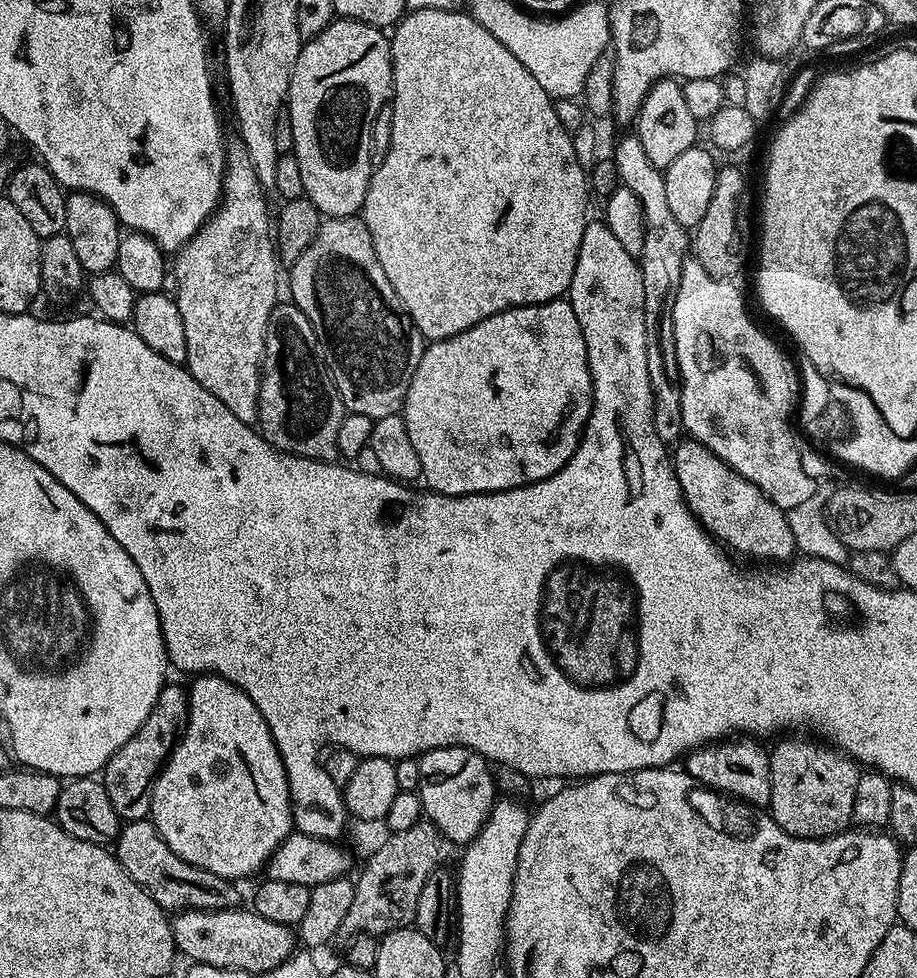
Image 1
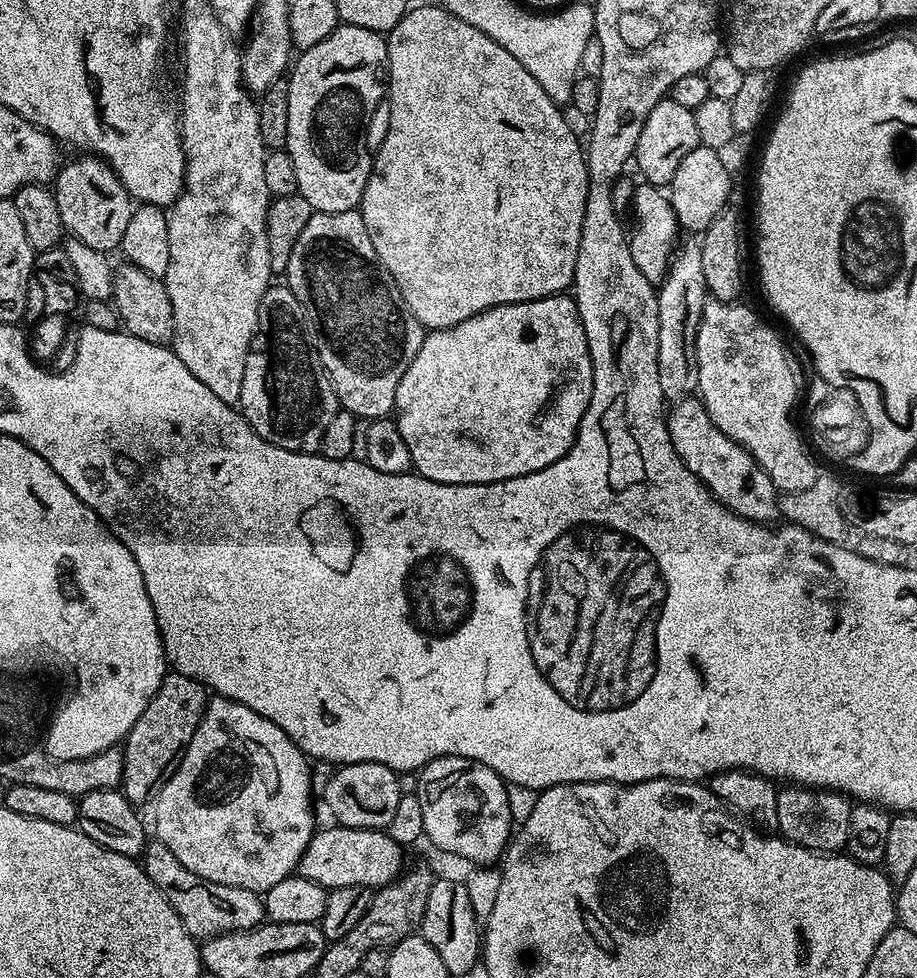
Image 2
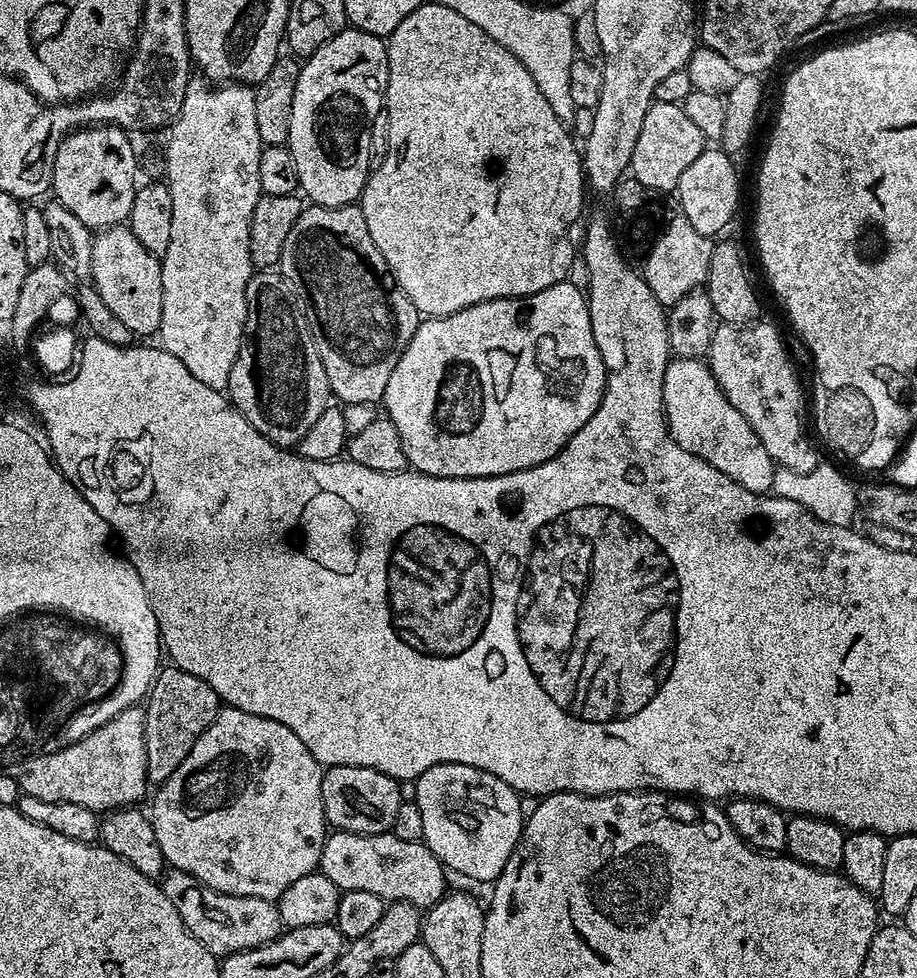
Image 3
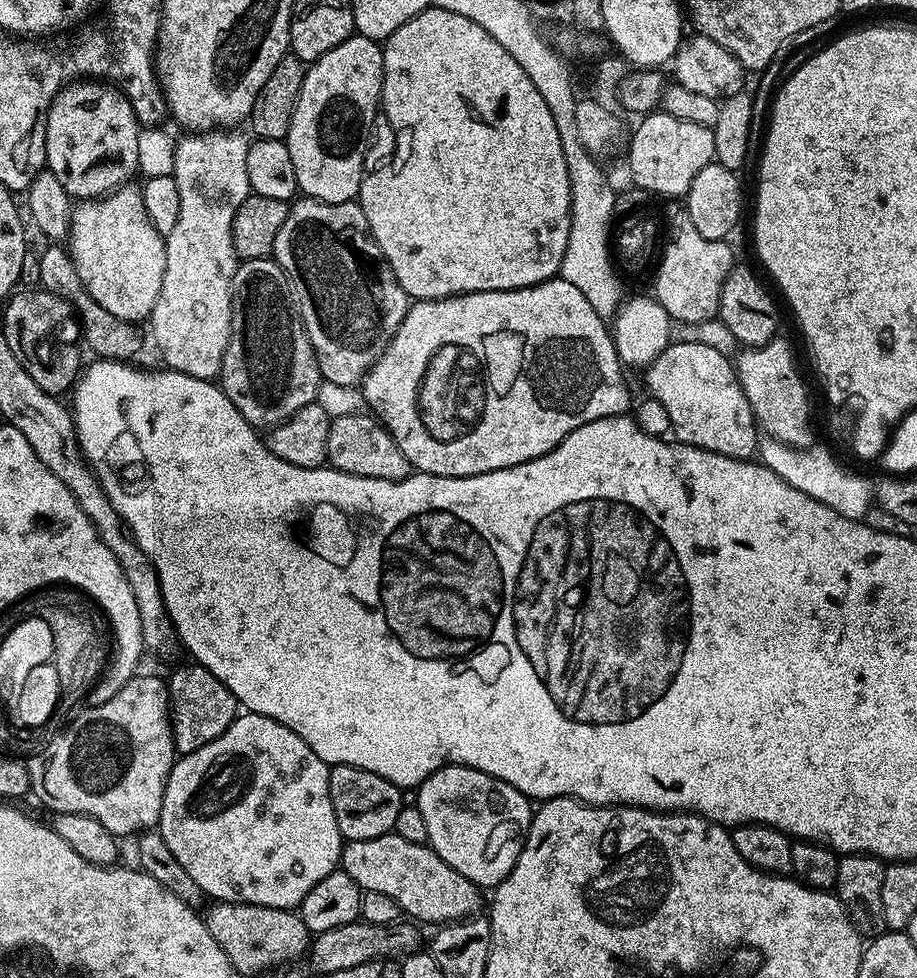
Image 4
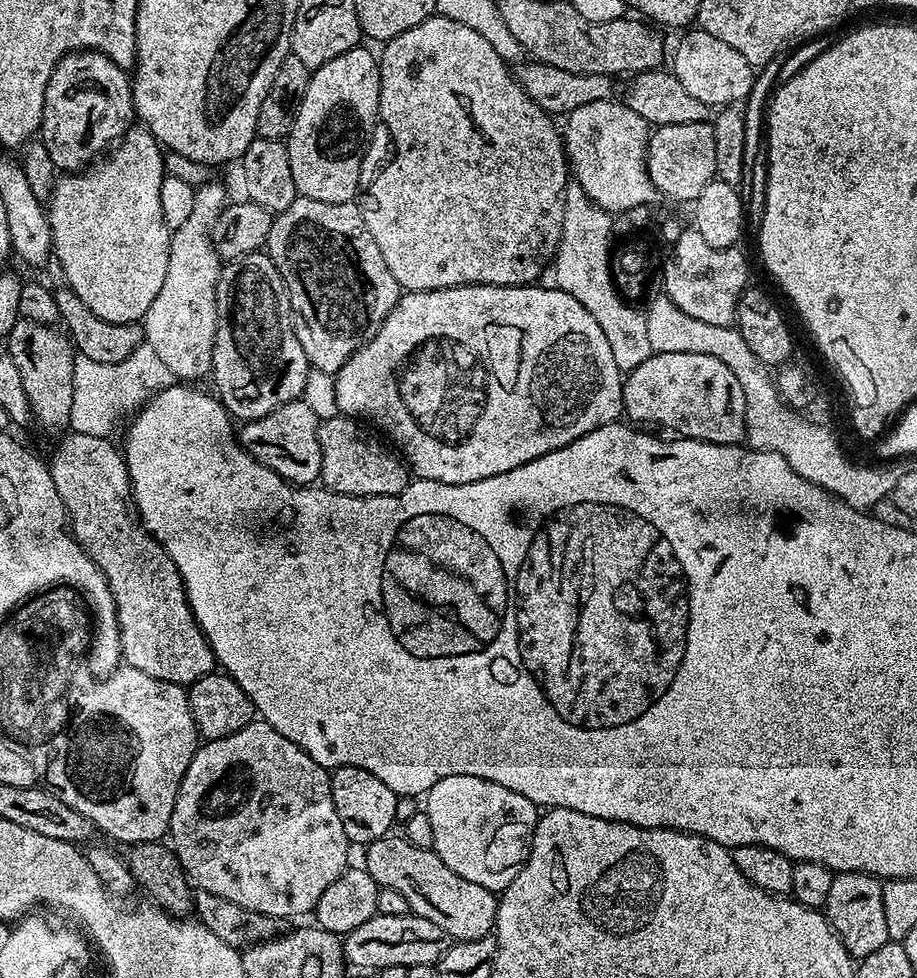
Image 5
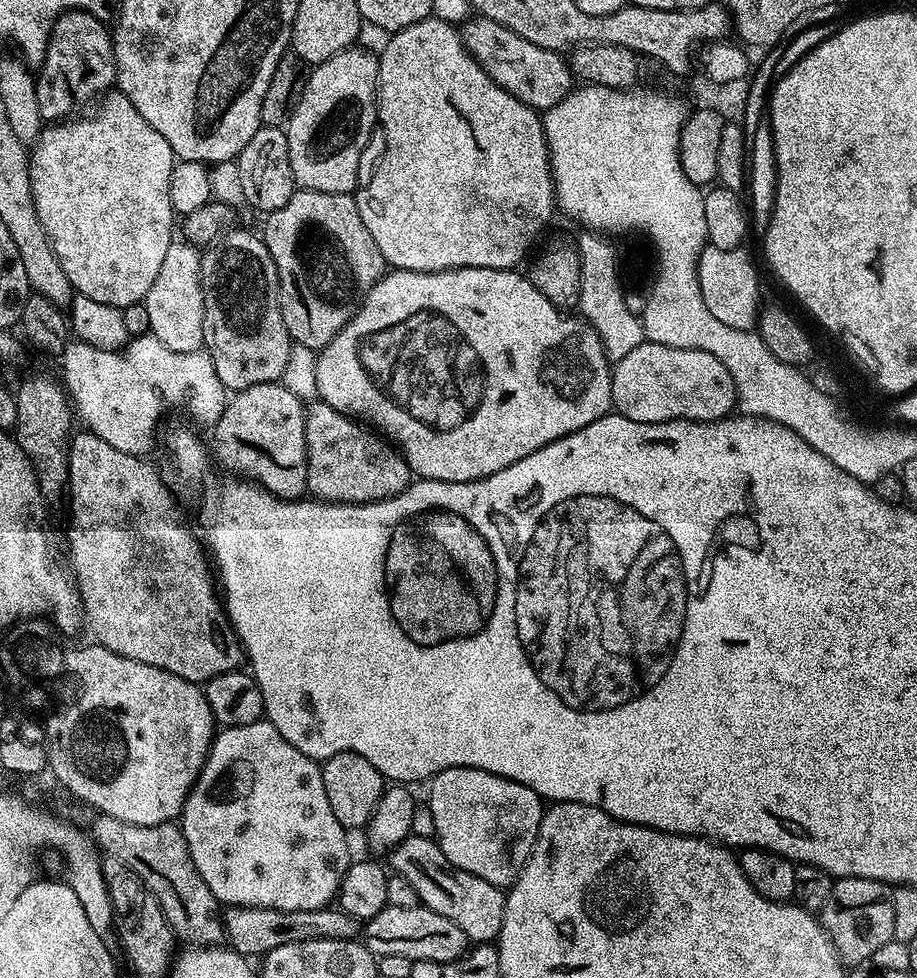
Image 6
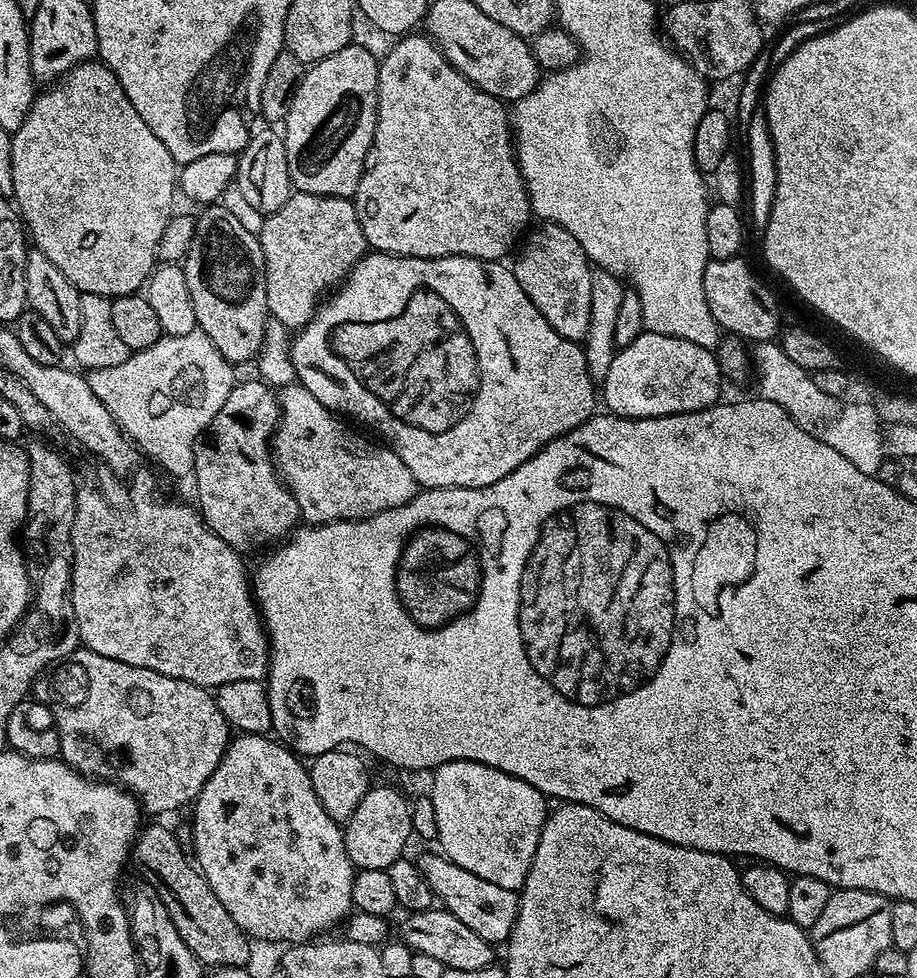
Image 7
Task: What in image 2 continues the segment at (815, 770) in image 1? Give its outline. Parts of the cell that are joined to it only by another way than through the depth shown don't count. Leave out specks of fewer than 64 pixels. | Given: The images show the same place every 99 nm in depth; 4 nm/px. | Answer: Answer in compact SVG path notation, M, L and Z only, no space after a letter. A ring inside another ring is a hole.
M803 786L781 787L778 791L779 835L811 852L839 853L848 843L852 805L853 801L843 792Z

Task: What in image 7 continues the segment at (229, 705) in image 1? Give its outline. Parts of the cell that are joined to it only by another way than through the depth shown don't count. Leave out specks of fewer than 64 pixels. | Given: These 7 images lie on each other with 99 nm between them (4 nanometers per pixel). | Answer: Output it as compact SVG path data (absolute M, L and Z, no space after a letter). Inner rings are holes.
M268 734L237 735L229 743L218 770L202 786L191 812L195 863L210 890L218 894L218 902L226 906L234 922L240 920L239 927L244 924L241 930L249 937L302 944L323 937L328 934L323 932L348 919L354 908L354 867L347 856L344 833L338 821L322 810L310 782L309 765L287 744Z

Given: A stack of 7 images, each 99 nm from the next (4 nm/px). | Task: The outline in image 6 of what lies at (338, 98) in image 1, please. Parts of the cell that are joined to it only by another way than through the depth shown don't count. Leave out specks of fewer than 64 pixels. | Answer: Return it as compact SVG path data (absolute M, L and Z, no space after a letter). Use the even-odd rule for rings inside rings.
M360 47L347 48L344 52L334 54L334 58L315 65L309 71L308 81L302 90L302 98L294 114L288 119L286 131L290 166L292 176L301 189L310 192L351 193L357 187L356 175L360 172L360 159L368 148L372 128L374 132L378 124L378 81L380 79L380 62L377 53L367 52Z

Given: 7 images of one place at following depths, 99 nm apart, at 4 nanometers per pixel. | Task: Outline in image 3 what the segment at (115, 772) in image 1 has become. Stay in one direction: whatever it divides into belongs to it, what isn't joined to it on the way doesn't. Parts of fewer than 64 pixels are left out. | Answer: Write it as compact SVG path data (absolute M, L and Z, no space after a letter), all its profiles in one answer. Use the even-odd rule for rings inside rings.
M175 666L161 667L156 681L146 697L144 708L144 737L148 755L149 785L159 786L178 770L178 766L190 754L194 742L214 722L220 713L222 701L209 684L194 674Z

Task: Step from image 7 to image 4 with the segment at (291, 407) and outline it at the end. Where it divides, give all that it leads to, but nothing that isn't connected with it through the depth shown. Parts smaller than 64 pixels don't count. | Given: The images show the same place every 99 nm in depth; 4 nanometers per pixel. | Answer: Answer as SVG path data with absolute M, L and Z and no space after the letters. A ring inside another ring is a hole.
M352 413L333 419L328 439L328 464L348 474L383 480L404 480L414 472L406 454L398 450L388 429L371 414Z

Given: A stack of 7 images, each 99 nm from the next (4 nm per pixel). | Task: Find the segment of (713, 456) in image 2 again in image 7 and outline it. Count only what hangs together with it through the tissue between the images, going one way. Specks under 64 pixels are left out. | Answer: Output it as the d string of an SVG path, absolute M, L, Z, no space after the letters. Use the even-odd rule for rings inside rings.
M645 330L629 345L619 349L610 362L610 370L606 370L606 378L602 382L602 404L608 407L605 409L611 415L622 416L626 420L649 420L683 412L697 412L712 407L721 399L720 380L720 363L709 349L694 342L686 342L686 338L674 338Z

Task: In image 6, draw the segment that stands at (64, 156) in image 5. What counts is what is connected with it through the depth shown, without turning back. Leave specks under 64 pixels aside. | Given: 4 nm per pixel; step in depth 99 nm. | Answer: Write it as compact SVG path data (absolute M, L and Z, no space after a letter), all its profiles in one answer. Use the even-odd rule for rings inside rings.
M64 12L56 17L44 61L34 76L41 121L67 121L79 100L99 97L115 85L116 59L112 53L112 37L109 29L104 29L104 23L88 12Z

